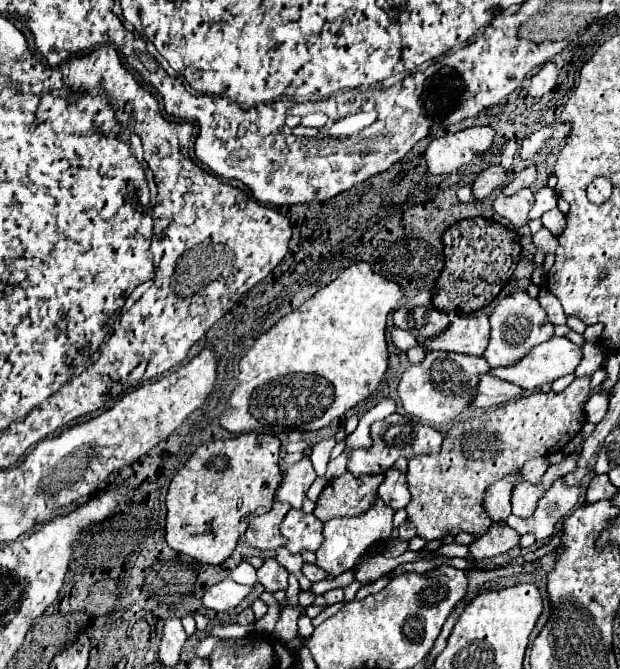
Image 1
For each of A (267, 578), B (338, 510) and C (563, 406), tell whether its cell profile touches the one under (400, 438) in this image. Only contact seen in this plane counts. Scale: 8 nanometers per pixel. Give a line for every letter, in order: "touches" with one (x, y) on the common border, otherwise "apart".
A: apart
B: touches (363, 474)
C: touches (431, 453)

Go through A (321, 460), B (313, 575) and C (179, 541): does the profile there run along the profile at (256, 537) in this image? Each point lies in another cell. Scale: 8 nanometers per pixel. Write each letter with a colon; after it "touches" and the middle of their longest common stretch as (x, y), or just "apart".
A: apart
B: apart
C: touches (256, 515)

